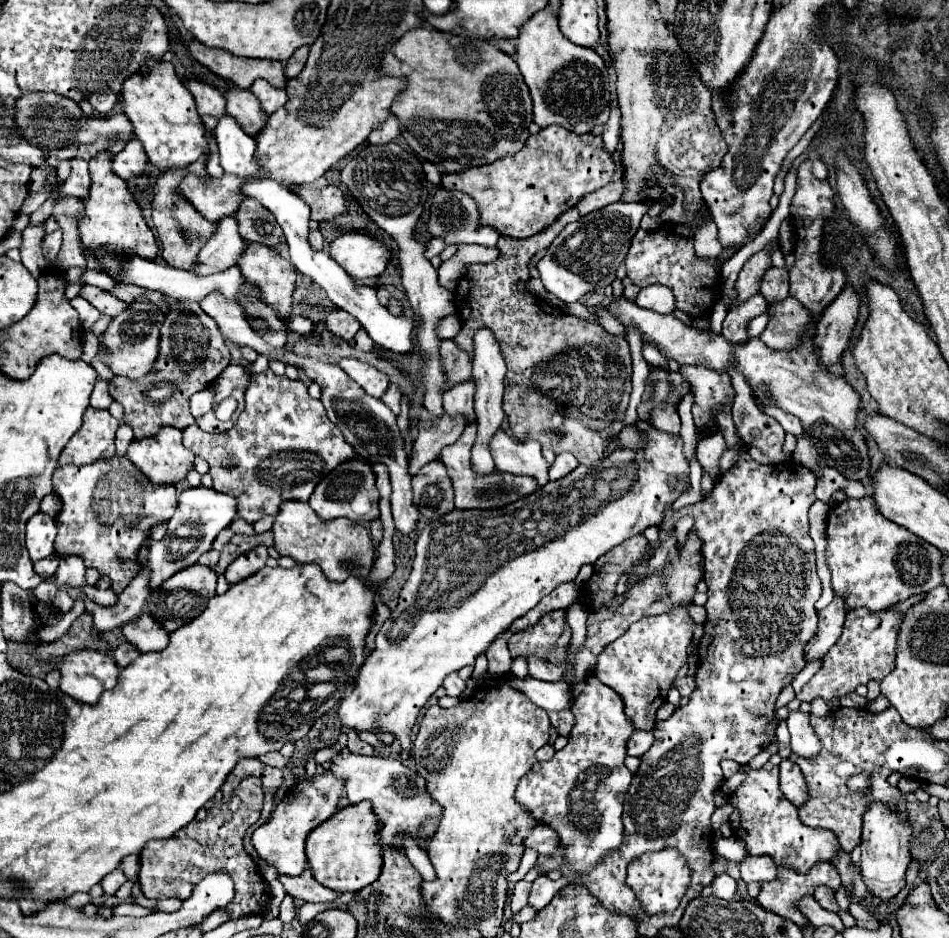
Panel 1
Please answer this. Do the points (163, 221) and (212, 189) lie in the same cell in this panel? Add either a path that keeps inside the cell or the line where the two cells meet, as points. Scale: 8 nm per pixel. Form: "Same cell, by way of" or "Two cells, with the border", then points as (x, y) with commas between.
Two cells, with the border (178, 189), (206, 217)

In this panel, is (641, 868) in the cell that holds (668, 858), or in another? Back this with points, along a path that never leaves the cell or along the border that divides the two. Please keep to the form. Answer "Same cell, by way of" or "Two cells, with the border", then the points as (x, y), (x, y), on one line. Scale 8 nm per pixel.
Same cell, by way of (654, 864)

